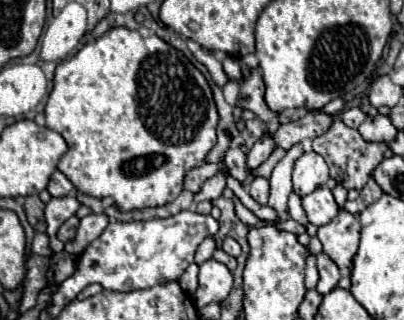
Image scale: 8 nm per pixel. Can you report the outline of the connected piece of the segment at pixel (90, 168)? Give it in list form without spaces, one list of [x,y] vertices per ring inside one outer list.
[[[111,28],[101,38],[87,42],[73,58],[59,62],[59,66],[55,70],[53,90],[45,104],[45,116],[47,116],[47,128],[59,132],[65,138],[65,142],[69,144],[69,150],[59,160],[59,170],[71,180],[71,184],[77,188],[77,192],[95,196],[95,198],[113,198],[115,206],[121,212],[157,208],[157,206],[165,206],[171,200],[175,200],[179,196],[179,192],[183,190],[183,178],[185,178],[187,170],[201,166],[205,162],[205,156],[209,154],[209,150],[217,144],[215,126],[219,122],[219,114],[217,114],[213,94],[211,94],[211,88],[209,88],[205,76],[179,50],[175,50],[173,46],[163,42],[159,36],[153,34],[149,38],[141,38],[139,32],[129,30],[129,28]]]

